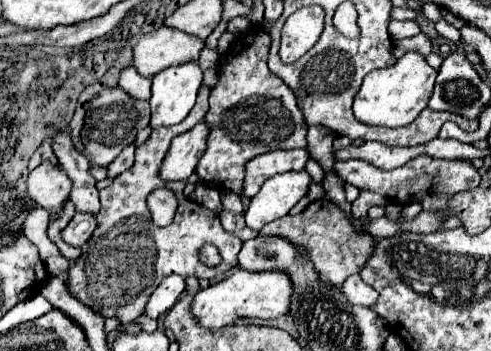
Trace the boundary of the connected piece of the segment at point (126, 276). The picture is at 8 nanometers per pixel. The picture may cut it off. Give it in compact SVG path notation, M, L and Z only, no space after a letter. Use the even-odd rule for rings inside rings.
M202 86L198 92L198 104L194 106L194 112L190 112L190 116L186 116L186 120L182 120L182 124L176 124L174 128L162 128L162 132L152 132L150 138L136 148L134 166L116 176L108 188L100 190L102 208L96 216L98 228L88 240L88 252L82 254L68 270L66 286L70 294L78 298L84 306L90 306L100 316L116 318L120 322L120 328L126 328L130 322L144 314L144 308L152 292L162 282L162 278L170 274L180 274L182 278L194 276L210 280L222 276L238 264L236 256L242 248L242 240L222 228L216 212L210 212L194 200L184 198L184 182L166 182L160 178L160 166L166 152L170 150L170 140L190 130L198 120L204 118L204 114L208 112L208 94L210 90ZM162 186L176 192L180 200L176 218L172 226L166 228L158 228L152 224L146 206L148 194ZM204 244L214 244L218 248L222 256L222 262L218 266L210 268L200 260L200 250ZM86 266L90 266L90 278L86 274Z

